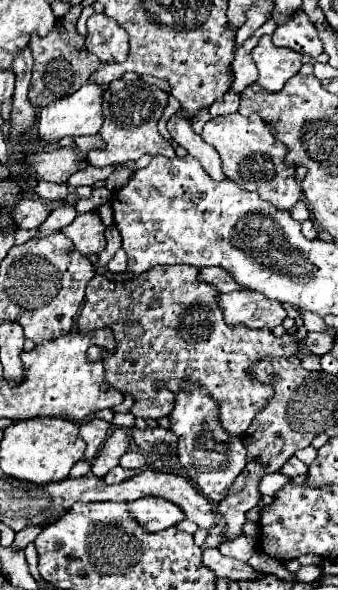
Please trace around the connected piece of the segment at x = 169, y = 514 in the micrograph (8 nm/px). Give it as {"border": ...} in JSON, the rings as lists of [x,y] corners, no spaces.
{"border":[[[142,497],[138,501],[132,501],[130,513],[138,519],[142,527],[154,533],[170,529],[186,519],[178,505],[162,497]]]}

